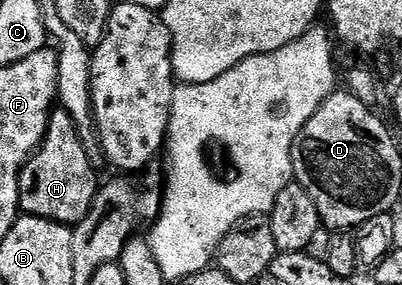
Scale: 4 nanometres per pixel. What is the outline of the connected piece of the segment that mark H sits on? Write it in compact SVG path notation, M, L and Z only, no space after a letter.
M57 107L48 119L44 140L20 172L21 213L69 226L80 224L96 197L98 181L92 168L95 168L94 161L86 154L86 146L82 146L74 118L64 108Z

